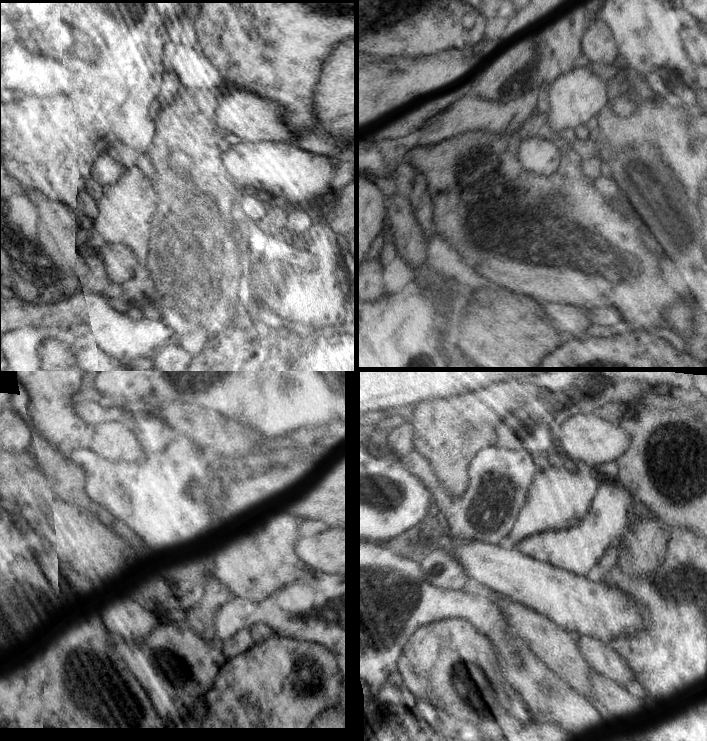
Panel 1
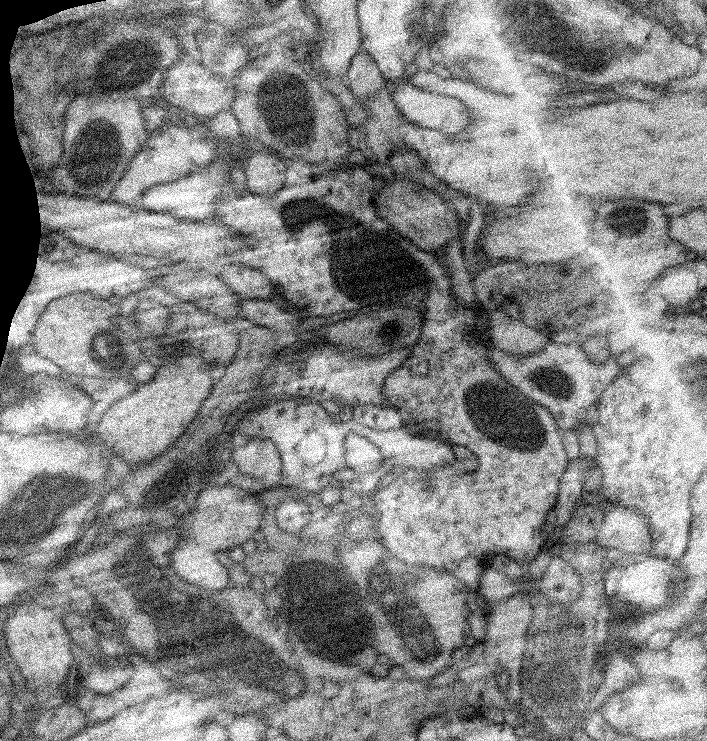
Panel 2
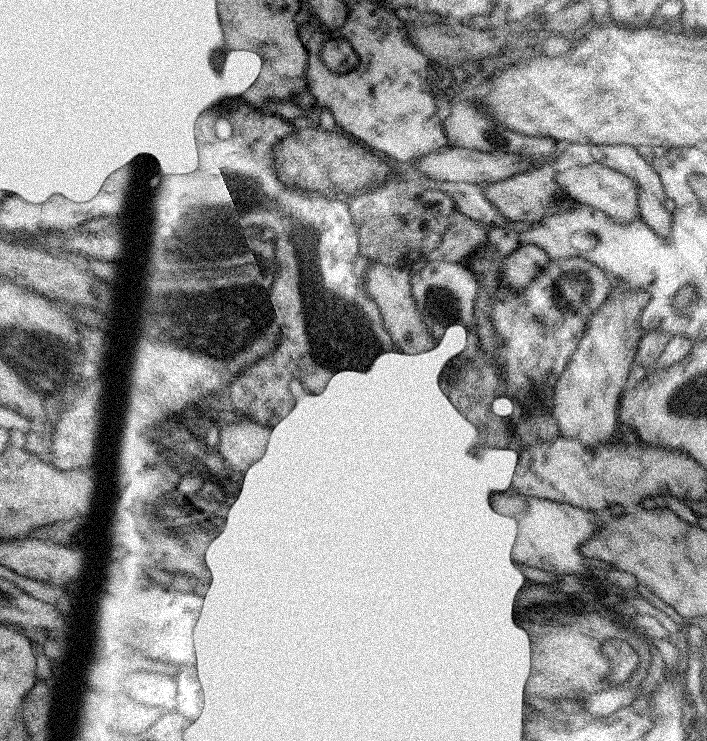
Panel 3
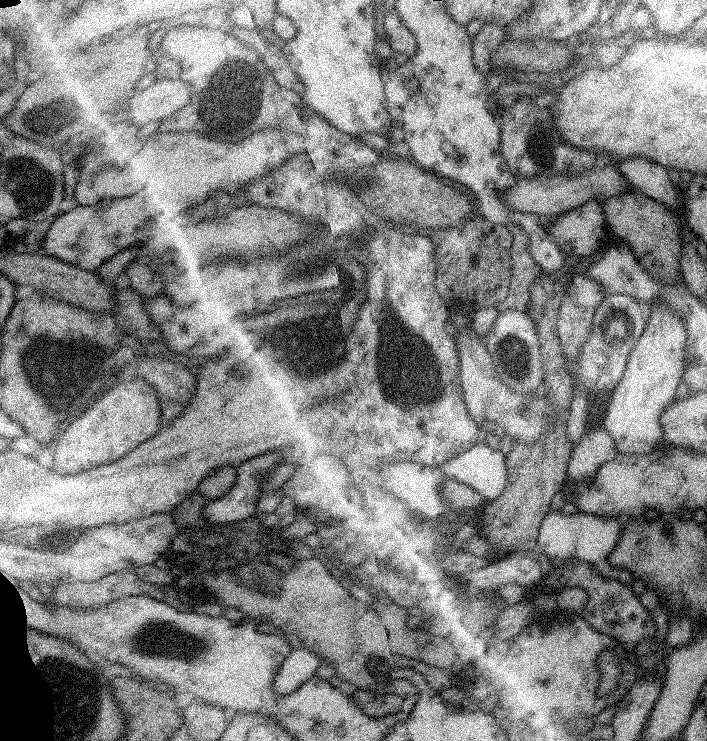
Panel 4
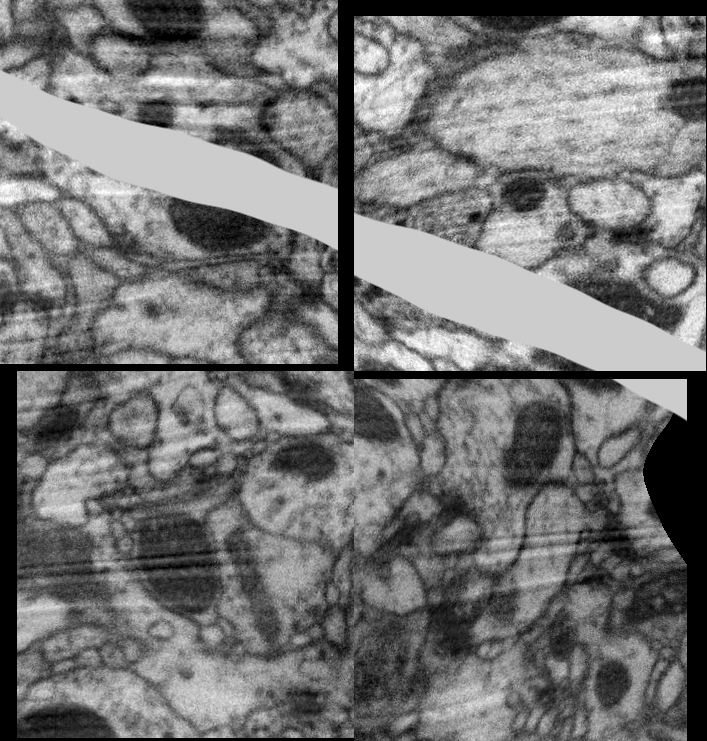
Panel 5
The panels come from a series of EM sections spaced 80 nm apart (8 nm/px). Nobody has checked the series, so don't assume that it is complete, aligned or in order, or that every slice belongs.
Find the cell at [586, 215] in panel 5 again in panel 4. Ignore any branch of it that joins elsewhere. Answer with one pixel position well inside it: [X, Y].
[651, 230]

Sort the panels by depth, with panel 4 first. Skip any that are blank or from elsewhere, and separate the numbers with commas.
4, 3, 1, 2, 5

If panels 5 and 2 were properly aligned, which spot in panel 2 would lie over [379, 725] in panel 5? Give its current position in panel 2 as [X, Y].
[560, 713]

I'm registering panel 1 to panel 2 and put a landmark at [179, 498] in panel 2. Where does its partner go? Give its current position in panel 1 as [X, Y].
[533, 85]

